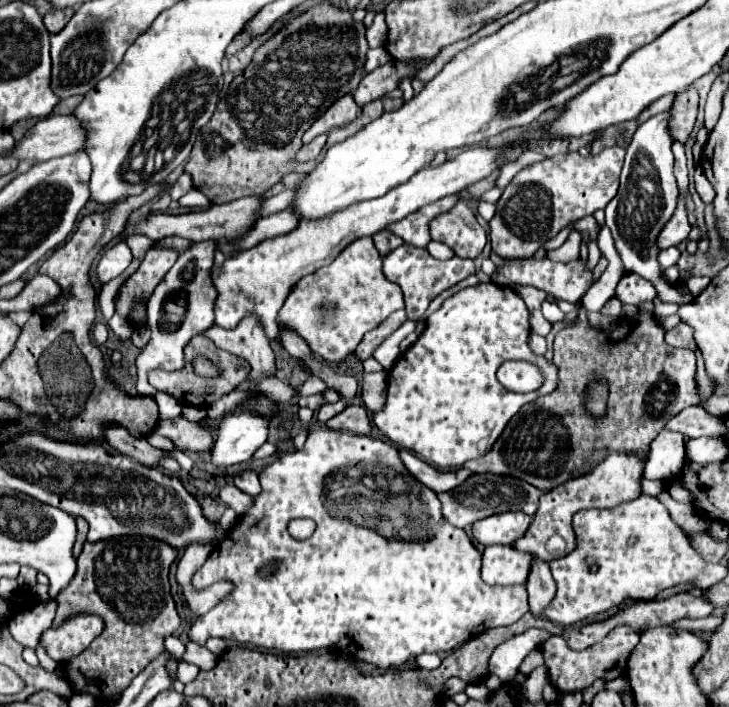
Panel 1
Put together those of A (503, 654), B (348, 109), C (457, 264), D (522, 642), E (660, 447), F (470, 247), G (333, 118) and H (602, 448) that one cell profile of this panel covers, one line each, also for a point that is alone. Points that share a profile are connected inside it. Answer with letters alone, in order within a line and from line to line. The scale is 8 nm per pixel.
A D
B G
C
E
F
H

